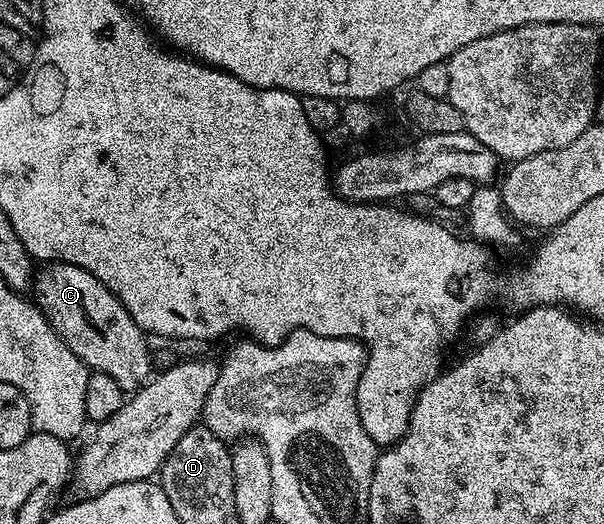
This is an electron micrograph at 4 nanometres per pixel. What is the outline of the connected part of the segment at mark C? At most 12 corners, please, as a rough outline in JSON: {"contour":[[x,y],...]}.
{"contour":[[52,263],[34,304],[91,372],[135,391],[149,338],[82,267]]}

